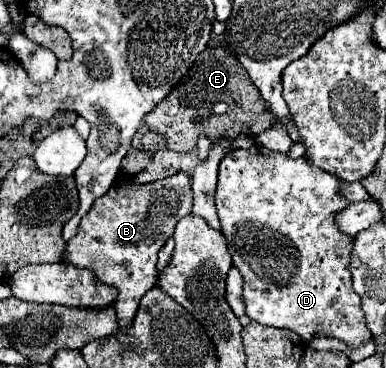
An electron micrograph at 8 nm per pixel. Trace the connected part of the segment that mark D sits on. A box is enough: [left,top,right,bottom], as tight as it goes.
[215,144,369,346]

